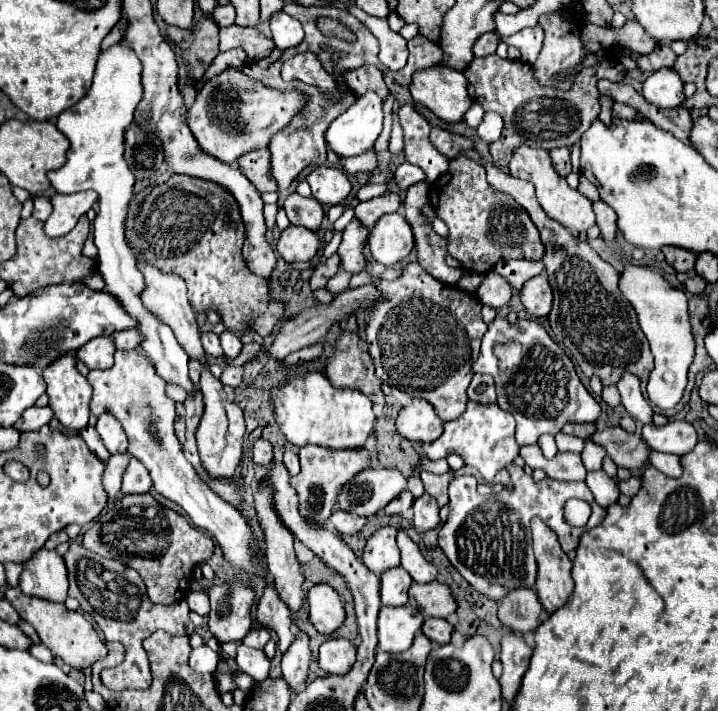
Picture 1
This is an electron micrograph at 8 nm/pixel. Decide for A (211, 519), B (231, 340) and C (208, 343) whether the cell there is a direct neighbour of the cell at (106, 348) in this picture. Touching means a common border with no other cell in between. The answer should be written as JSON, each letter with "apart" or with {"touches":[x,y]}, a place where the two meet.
{"A":{"touches":[107,368]},"B":"apart","C":"apart"}

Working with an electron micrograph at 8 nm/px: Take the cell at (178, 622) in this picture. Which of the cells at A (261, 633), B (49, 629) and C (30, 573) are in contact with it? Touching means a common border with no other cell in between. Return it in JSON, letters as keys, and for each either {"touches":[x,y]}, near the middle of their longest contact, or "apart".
{"A":"apart","B":{"touches":[88,617]},"C":{"touches":[67,575]}}

